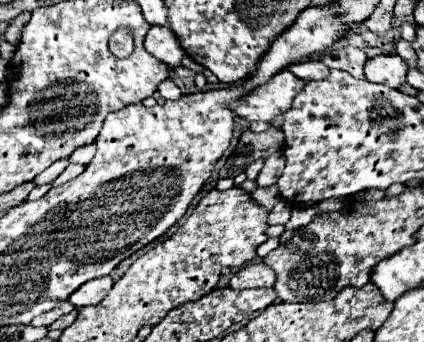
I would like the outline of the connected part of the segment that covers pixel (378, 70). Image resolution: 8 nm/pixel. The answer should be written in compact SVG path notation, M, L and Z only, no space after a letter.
M375 56L365 64L365 78L369 82L385 84L389 88L399 88L405 84L407 64L395 56Z

